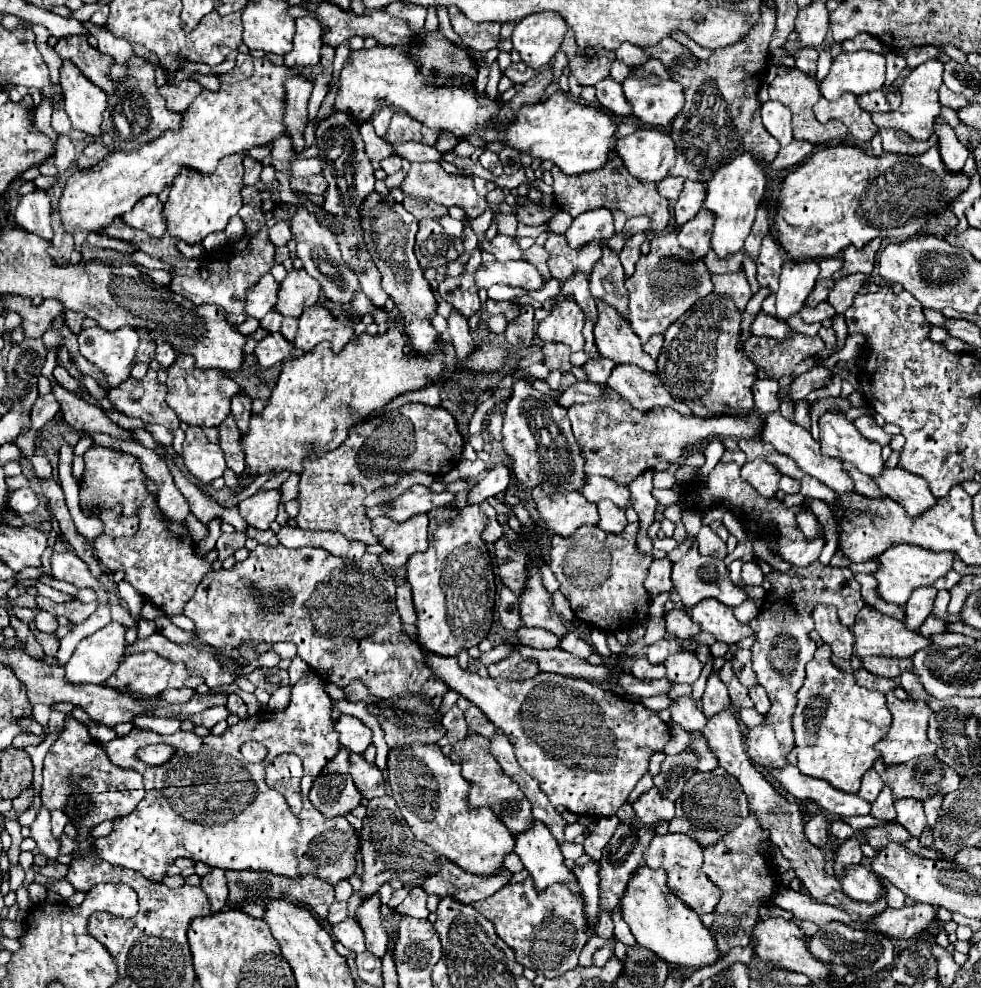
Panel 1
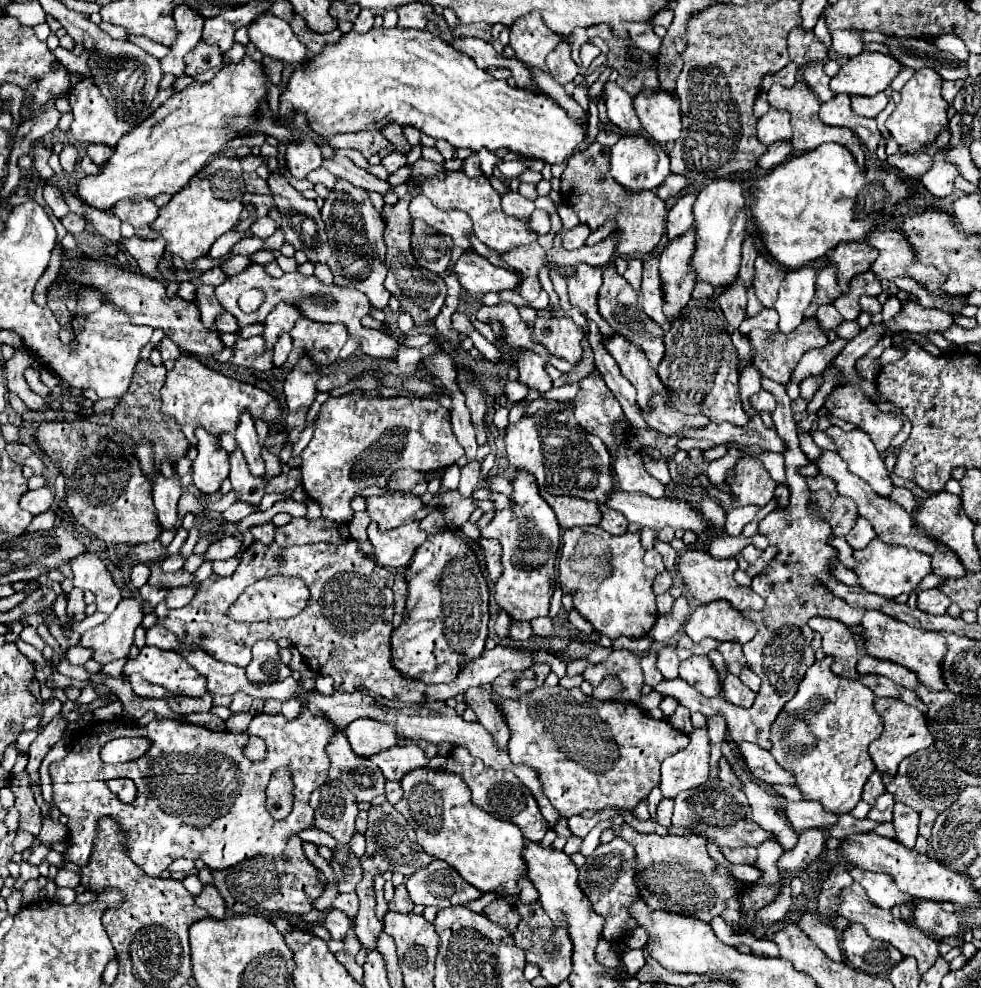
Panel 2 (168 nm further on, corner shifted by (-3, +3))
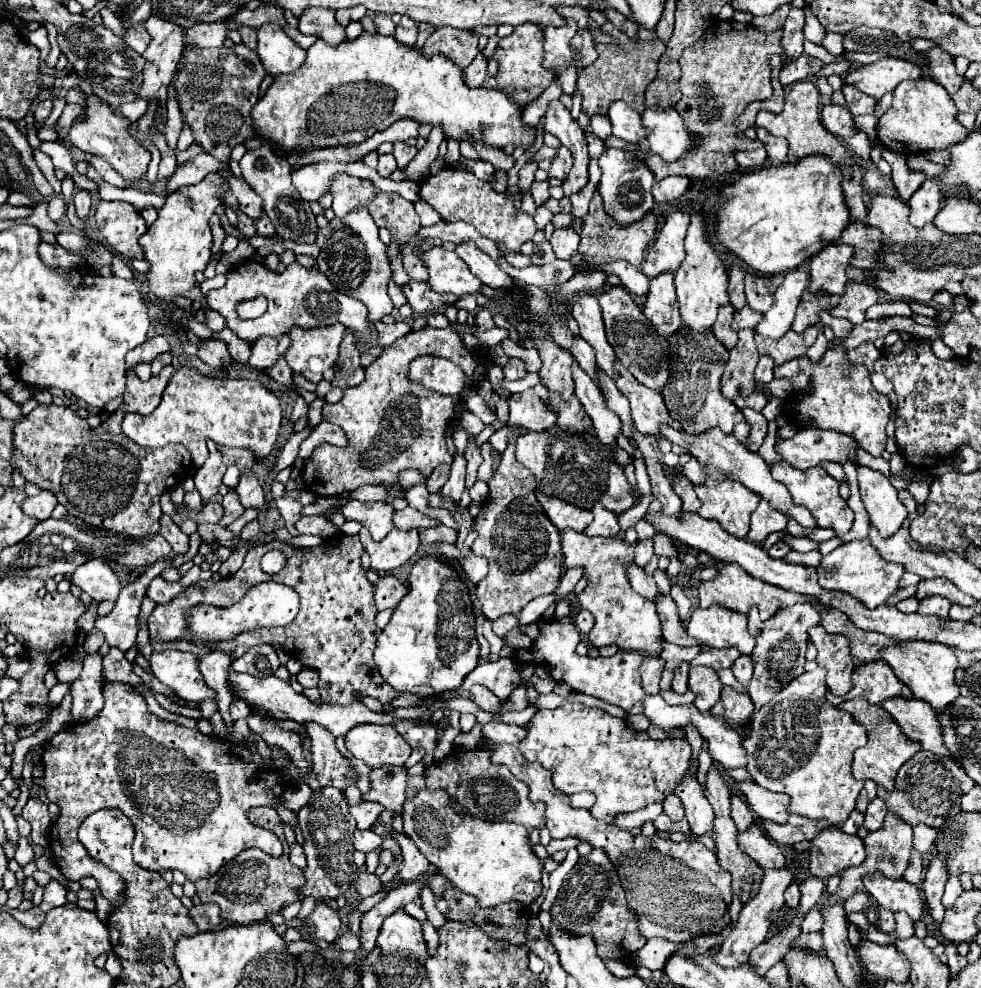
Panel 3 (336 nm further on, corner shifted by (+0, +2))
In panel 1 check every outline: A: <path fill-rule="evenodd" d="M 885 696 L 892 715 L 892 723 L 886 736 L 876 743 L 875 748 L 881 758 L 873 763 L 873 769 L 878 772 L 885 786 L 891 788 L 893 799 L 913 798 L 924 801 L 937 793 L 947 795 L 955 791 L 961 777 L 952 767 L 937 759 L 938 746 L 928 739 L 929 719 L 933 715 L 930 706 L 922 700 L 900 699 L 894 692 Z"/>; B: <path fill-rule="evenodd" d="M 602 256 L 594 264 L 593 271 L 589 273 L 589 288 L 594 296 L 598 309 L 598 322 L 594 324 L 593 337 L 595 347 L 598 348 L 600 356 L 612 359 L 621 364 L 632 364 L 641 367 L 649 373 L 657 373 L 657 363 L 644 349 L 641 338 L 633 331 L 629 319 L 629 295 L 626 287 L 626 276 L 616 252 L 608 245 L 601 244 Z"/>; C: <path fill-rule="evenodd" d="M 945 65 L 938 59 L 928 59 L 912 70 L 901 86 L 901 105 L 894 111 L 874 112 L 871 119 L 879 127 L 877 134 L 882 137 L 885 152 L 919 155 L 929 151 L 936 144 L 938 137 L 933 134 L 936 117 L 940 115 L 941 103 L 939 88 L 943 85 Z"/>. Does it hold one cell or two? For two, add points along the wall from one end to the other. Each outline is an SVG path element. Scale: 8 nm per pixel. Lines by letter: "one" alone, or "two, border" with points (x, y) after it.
A: two, border (935, 756), (923, 755), (907, 762), (889, 765), (886, 765), (881, 760), (881, 757)
B: two, border (596, 301), (602, 300), (607, 302), (626, 317)
C: two, border (879, 128), (901, 129), (916, 139), (925, 139), (933, 134)

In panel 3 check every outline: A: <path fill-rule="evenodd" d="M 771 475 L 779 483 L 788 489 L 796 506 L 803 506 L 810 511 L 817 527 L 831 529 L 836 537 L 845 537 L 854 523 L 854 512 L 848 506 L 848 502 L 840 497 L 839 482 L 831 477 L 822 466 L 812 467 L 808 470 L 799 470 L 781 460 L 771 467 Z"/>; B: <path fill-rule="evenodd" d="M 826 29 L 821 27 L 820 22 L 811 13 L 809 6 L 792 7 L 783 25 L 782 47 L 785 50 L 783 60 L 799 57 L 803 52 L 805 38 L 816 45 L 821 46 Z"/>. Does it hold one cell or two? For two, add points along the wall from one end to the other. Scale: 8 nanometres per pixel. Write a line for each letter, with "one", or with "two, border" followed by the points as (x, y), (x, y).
A: one
B: two, border (805, 6), (804, 22), (804, 38)

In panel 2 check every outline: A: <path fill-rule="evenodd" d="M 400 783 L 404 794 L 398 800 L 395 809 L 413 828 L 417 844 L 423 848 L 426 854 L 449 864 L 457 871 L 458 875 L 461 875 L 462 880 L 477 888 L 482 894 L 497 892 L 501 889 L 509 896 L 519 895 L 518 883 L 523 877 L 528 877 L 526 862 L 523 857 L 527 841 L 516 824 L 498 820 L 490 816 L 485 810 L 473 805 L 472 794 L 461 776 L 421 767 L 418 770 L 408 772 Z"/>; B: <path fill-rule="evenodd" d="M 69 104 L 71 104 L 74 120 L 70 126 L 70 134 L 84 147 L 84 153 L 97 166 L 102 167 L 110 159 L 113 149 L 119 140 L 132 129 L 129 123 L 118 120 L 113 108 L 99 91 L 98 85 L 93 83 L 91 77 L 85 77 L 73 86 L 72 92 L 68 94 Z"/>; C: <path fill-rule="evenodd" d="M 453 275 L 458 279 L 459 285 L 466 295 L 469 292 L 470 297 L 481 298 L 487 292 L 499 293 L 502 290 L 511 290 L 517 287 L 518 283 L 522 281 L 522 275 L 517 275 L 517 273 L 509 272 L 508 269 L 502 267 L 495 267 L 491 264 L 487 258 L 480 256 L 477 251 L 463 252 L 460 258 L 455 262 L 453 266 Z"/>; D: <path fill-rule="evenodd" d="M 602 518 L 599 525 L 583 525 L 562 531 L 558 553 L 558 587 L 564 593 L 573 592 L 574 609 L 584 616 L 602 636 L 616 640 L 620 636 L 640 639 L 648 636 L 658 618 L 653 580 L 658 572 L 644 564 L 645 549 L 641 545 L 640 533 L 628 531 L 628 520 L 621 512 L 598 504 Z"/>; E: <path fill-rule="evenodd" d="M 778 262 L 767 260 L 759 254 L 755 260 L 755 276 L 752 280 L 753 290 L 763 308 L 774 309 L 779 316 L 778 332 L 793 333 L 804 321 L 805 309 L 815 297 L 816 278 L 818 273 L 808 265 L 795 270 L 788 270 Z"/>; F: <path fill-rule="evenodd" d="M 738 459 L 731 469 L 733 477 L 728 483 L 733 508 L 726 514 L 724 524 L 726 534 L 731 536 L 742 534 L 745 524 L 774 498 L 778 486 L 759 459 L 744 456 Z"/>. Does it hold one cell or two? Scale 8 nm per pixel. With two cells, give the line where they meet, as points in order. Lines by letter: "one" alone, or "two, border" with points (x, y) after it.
A: one
B: two, border (84, 147), (90, 143), (103, 143), (112, 149)
C: one
D: two, border (599, 525), (601, 528), (614, 534), (628, 531)
E: two, border (788, 270), (778, 288), (777, 297), (773, 304), (774, 308)
F: two, border (733, 507), (750, 504), (760, 507)

